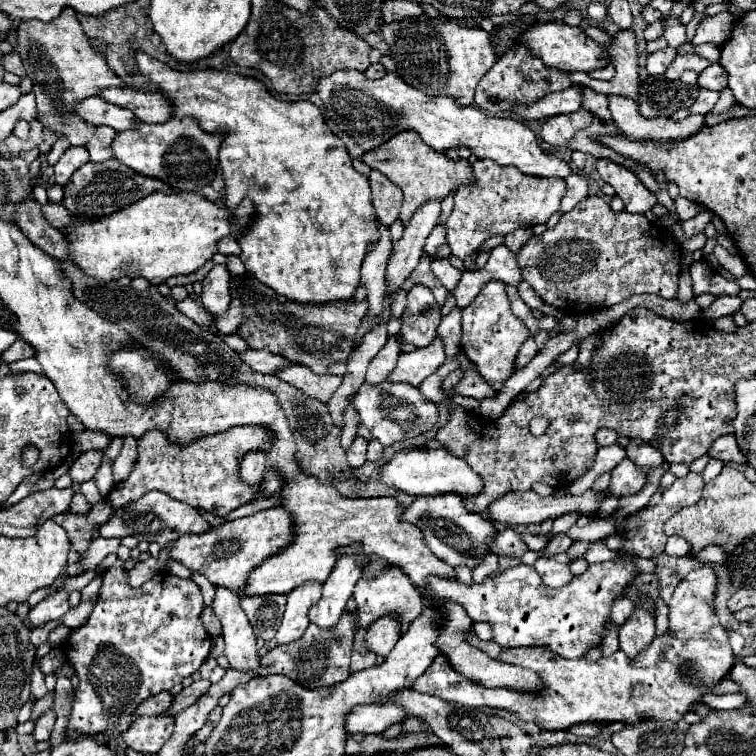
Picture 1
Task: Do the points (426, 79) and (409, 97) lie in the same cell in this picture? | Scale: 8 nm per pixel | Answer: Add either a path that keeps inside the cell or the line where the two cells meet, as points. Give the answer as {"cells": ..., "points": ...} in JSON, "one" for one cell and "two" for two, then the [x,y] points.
{"cells":"two","points":[[396,72],[409,86],[422,90],[425,94],[431,96],[450,96],[460,101],[463,106],[474,105]]}

